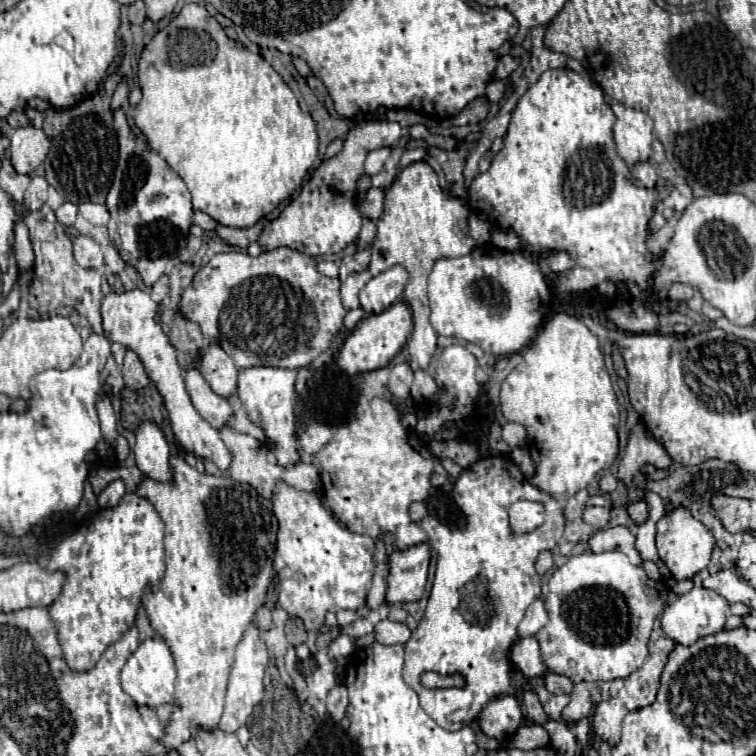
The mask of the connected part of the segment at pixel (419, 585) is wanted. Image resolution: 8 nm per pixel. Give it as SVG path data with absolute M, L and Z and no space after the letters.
M426 543L414 545L404 551L392 551L390 555L390 573L392 577L388 579L388 603L408 603L408 601L418 601L424 595L424 585L428 577L428 563L430 563L430 547Z

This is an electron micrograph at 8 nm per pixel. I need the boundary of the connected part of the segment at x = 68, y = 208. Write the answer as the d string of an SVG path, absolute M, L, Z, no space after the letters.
M66 201L64 205L60 205L56 209L56 219L62 223L62 225L72 225L76 221L76 213L78 213L78 207L70 201Z

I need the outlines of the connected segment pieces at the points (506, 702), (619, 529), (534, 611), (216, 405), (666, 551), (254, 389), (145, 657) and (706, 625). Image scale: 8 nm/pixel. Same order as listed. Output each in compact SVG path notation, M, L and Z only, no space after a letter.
M500 695L496 699L490 699L478 715L480 729L486 735L496 737L498 741L506 735L516 733L523 718L521 706L512 695Z
M624 525L600 529L588 541L590 551L594 551L594 553L602 553L602 551L622 551L622 553L626 553L630 557L630 561L634 565L642 565L644 559L642 559L640 551L636 549L634 543L636 543L636 535L628 527L624 527Z
M536 599L530 609L526 611L522 623L518 625L518 637L524 639L524 637L532 637L544 623L546 623L546 609L544 609L544 601Z
M192 367L184 373L184 383L186 383L186 391L188 391L196 411L210 425L214 425L216 429L222 429L224 423L228 421L228 417L232 415L232 407L228 405L228 401L210 389L210 385L206 383L206 379L200 375L200 371L196 367Z
M684 507L664 515L656 525L656 547L658 547L660 559L666 563L666 567L670 569L670 573L674 575L676 581L690 579L698 571L706 569L710 563L710 553L712 553L714 543L716 541L714 541L712 533L700 521L696 521L690 515L690 511Z
M248 367L238 373L238 397L246 409L250 421L260 425L266 431L266 437L274 441L274 453L280 465L298 463L298 439L294 437L294 381L296 369L280 367Z
M150 637L138 645L138 649L132 653L132 659L136 661L136 677L130 681L122 681L124 691L138 703L138 705L148 705L148 707L158 707L162 703L172 703L174 697L174 681L176 681L176 667L174 659L170 653L170 647L162 637Z
M692 587L688 593L680 595L674 603L670 603L660 619L662 631L676 643L680 645L692 645L698 639L706 637L706 635L714 635L720 633L724 629L724 621L726 621L726 609L728 609L728 601L704 587Z

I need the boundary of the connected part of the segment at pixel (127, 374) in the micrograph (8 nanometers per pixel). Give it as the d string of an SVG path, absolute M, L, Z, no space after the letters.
M128 351L126 357L124 357L124 367L122 367L122 373L124 373L124 383L128 389L144 389L148 387L150 379L138 359L138 355L134 351Z

